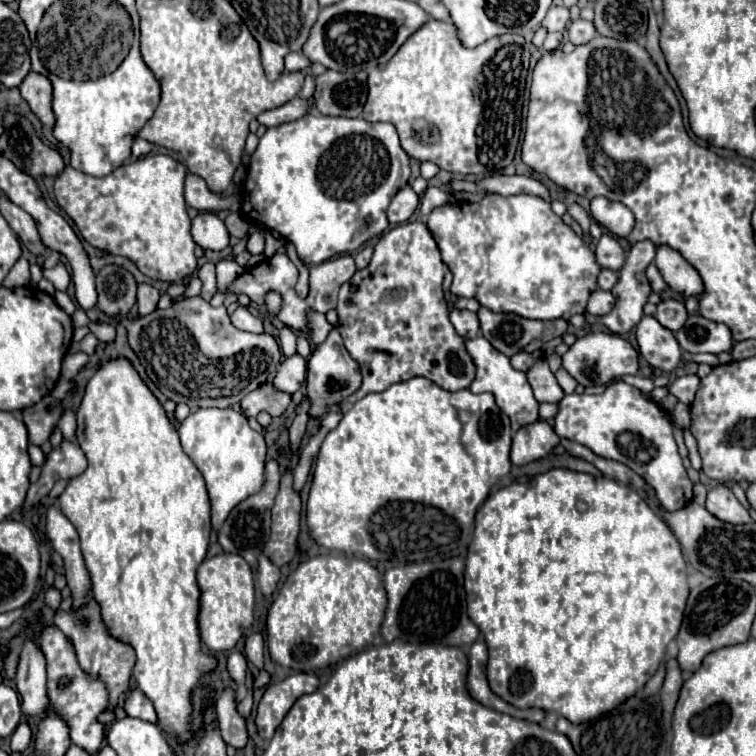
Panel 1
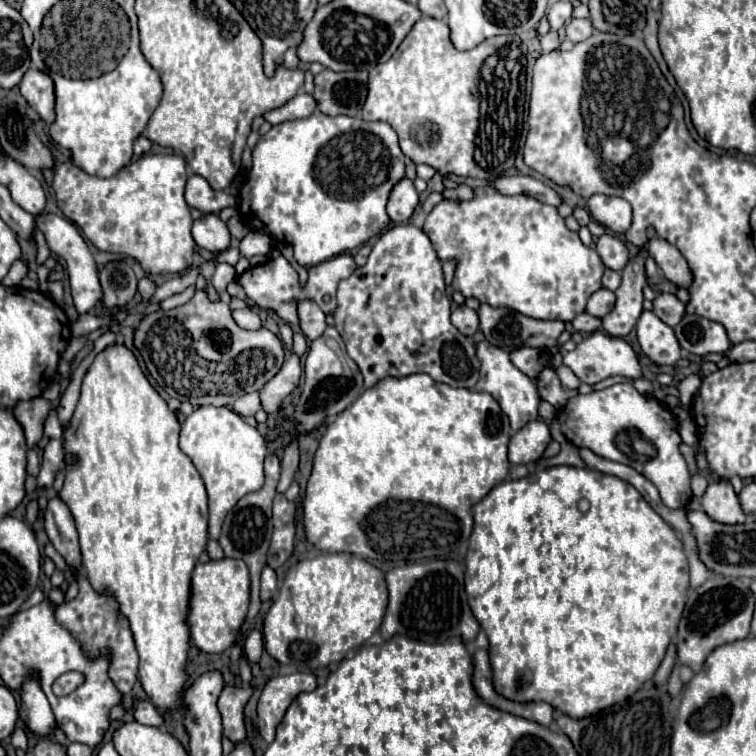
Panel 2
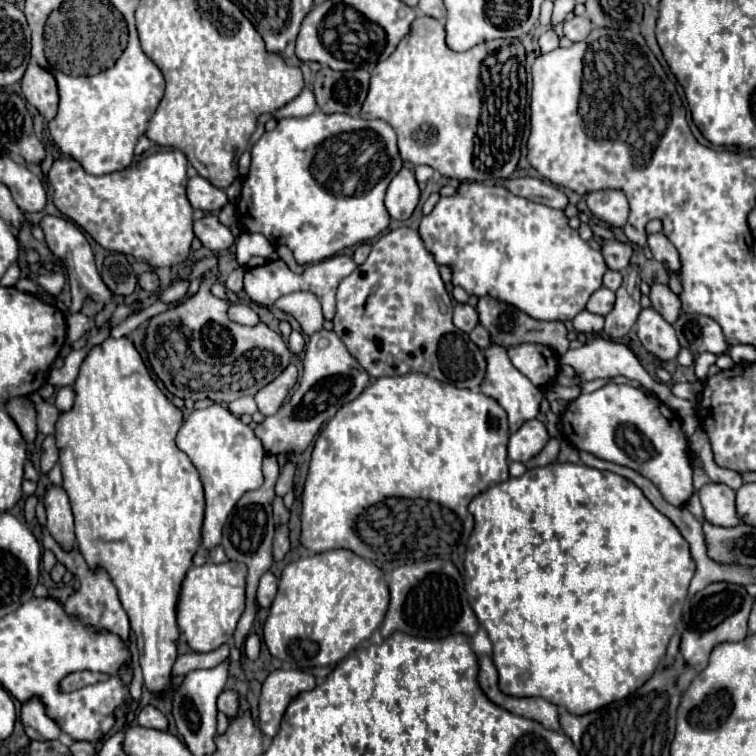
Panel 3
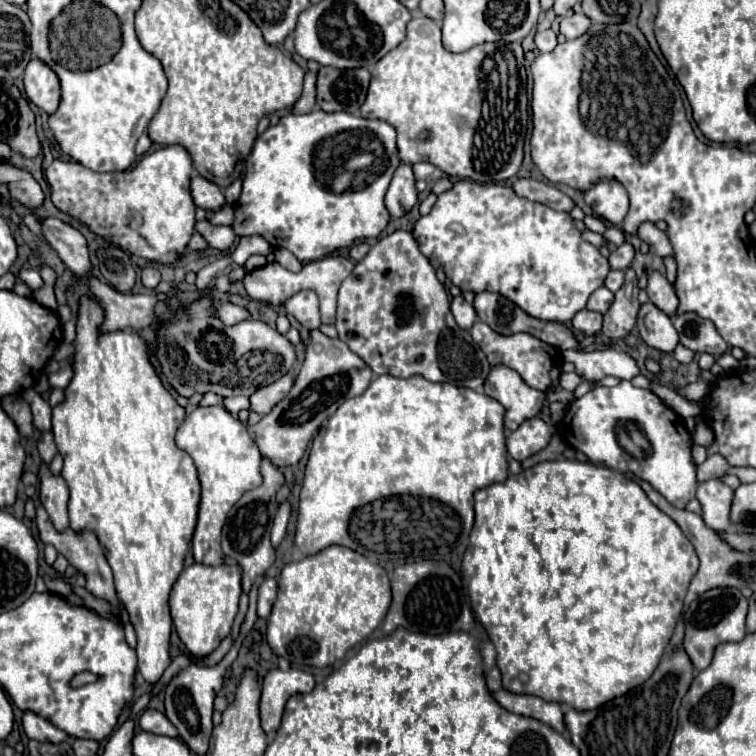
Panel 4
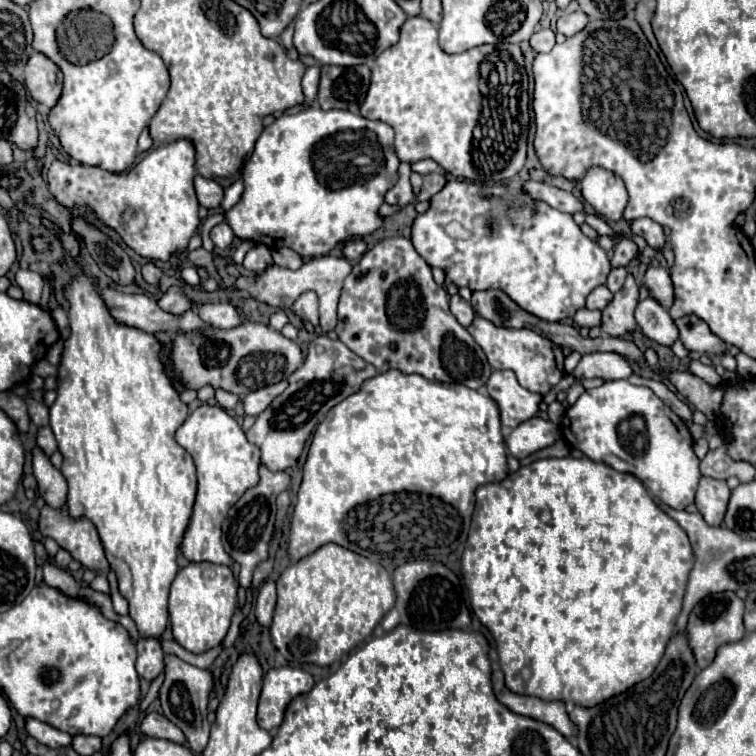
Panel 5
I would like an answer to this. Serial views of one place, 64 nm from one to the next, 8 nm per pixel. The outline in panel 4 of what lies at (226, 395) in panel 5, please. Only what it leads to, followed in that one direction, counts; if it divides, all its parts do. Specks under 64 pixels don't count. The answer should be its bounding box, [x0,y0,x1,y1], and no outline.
[224,396,250,416]

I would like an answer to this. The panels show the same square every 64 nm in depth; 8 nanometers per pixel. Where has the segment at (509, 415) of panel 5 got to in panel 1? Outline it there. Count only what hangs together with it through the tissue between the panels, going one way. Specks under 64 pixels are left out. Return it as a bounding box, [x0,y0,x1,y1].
[464,336,540,430]

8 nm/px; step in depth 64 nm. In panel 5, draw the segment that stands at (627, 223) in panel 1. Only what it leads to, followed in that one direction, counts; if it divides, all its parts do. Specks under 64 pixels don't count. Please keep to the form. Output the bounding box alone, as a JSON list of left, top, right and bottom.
[580,168,628,222]

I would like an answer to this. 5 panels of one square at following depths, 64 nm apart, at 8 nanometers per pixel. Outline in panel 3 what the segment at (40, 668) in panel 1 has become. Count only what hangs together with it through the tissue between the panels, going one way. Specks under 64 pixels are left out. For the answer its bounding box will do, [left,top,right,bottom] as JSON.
[20,696,62,740]

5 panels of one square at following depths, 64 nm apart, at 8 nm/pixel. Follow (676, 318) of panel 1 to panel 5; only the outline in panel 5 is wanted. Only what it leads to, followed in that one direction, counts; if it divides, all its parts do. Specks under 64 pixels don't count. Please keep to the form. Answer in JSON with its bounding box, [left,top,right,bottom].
[644,268,674,308]

